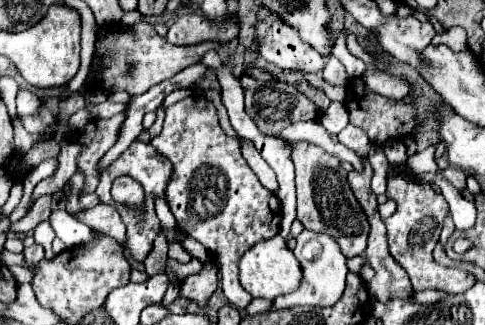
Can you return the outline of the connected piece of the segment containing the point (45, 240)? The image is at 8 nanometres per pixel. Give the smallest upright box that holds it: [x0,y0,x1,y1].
[34,221,56,259]

